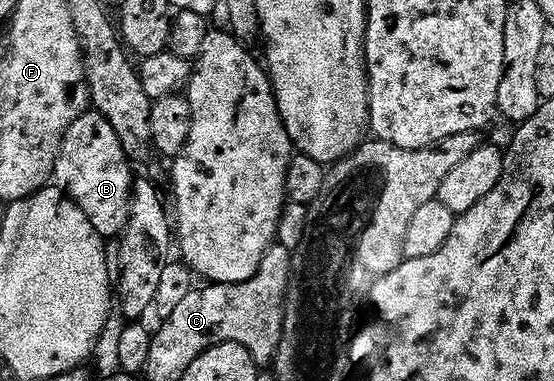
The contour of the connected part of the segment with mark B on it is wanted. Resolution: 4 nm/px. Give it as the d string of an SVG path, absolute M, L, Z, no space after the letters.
M88 110L83 112L63 132L63 141L55 159L53 173L54 187L59 188L71 201L89 218L93 230L104 238L118 237L127 221L127 207L131 201L131 181L133 179L132 165L129 157L121 150L121 142L117 142L117 134L113 134L113 126L100 112Z

